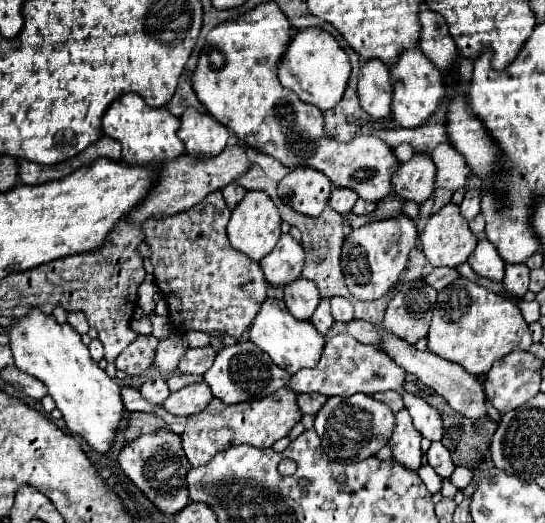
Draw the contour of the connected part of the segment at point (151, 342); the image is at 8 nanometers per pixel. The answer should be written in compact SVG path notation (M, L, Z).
M138 334L134 342L126 346L126 350L120 352L116 358L116 368L130 374L130 376L140 376L152 366L152 360L156 356L160 340L152 334Z

